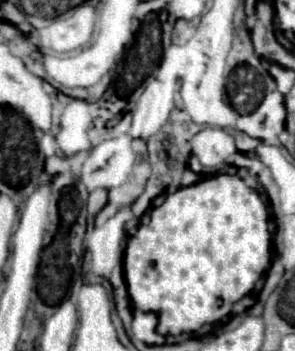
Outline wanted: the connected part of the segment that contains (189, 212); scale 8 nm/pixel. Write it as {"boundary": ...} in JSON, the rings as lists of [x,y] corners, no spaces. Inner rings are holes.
{"boundary":[[[218,175],[192,187],[178,189],[152,211],[150,223],[140,225],[125,248],[124,277],[134,307],[158,315],[160,335],[194,335],[204,325],[212,325],[228,317],[234,303],[252,293],[268,265],[270,231],[266,205],[254,189],[244,185],[240,177]]]}

